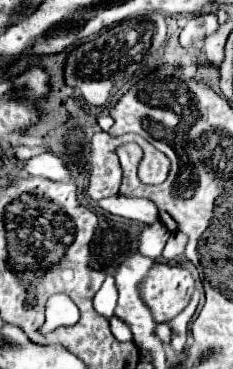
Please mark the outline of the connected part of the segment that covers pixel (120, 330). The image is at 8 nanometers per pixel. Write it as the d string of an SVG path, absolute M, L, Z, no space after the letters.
M113 316L109 322L111 322L111 332L115 334L117 340L125 342L125 340L131 340L131 338L133 338L133 334L131 334L131 330L129 330L129 326L127 326L125 322L121 322L121 320L115 318L115 316Z

